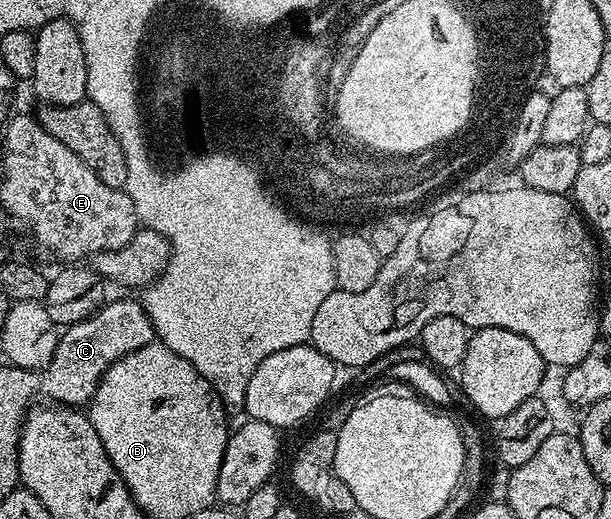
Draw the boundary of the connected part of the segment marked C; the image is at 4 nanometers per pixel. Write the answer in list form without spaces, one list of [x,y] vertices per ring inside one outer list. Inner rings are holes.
[[[136,299],[113,300],[101,305],[94,316],[83,322],[68,325],[60,333],[53,363],[44,369],[46,397],[66,406],[85,406],[93,398],[101,375],[112,366],[120,356],[126,356],[136,348],[154,343],[155,333],[151,318]]]

